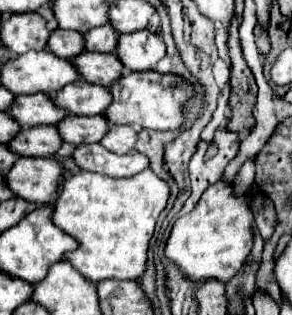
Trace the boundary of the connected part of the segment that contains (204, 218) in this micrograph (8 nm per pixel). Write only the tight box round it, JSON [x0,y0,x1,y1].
[165,182,253,282]

